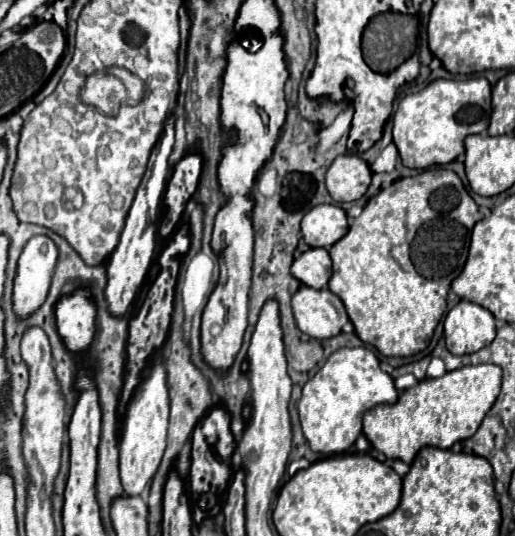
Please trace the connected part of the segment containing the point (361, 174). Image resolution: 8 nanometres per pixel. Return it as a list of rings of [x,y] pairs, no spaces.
[[[345,153],[345,155],[339,155],[329,167],[325,183],[331,197],[337,203],[355,201],[367,191],[371,183],[371,175],[373,173],[367,161],[363,161],[359,155]]]

